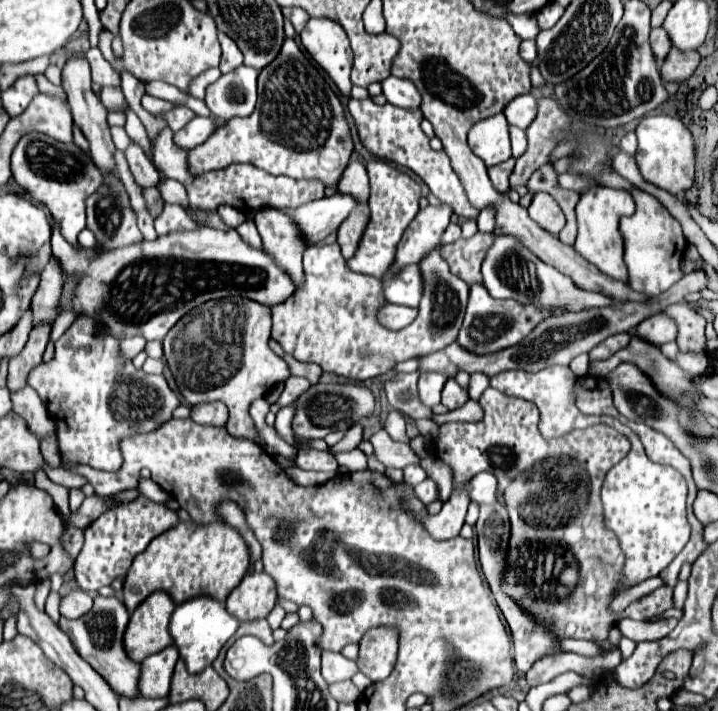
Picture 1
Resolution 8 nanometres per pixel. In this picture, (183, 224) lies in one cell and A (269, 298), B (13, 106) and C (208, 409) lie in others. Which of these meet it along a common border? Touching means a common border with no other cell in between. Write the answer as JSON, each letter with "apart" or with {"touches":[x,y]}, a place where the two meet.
{"A":{"touches":[182,231]},"B":"apart","C":"apart"}

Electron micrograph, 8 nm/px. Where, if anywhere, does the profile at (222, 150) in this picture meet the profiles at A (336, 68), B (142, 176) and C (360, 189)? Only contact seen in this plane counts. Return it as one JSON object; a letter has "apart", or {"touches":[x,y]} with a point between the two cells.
{"A":{"touches":[308,54]},"B":"apart","C":{"touches":[343,170]}}

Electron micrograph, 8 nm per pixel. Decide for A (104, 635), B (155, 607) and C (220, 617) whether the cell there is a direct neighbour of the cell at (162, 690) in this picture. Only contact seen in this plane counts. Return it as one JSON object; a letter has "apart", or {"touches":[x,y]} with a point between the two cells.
{"A":{"touches":[139,678]},"B":{"touches":[157,652]},"C":{"touches":[177,649]}}

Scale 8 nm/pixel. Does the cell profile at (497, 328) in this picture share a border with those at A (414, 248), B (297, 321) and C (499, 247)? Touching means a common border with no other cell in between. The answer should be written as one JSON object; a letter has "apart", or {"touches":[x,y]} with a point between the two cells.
{"A":"apart","B":{"touches":[464,313]},"C":{"touches":[513,299]}}

